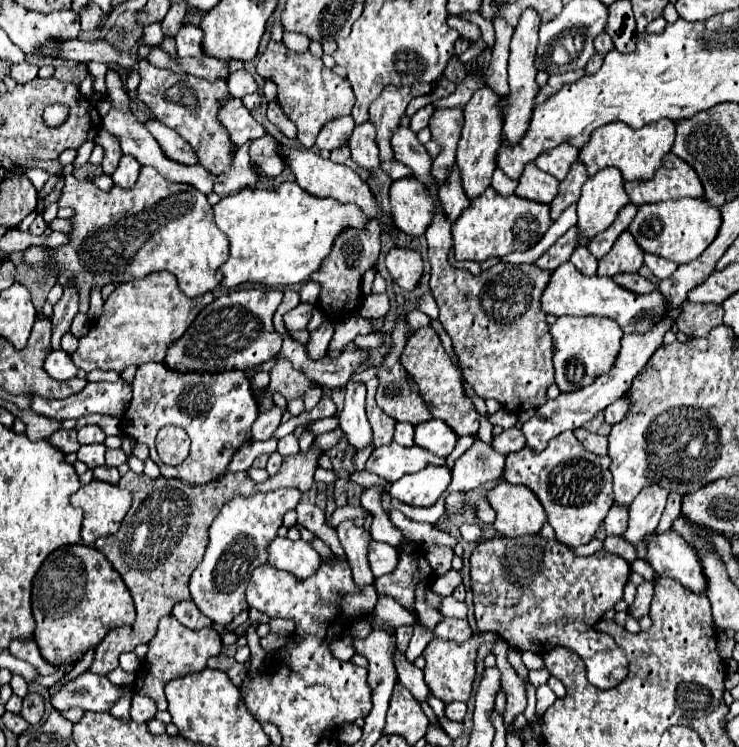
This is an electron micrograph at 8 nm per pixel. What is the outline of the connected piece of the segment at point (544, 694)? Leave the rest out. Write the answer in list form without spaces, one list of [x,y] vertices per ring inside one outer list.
[[[544,684],[544,686],[538,686],[538,688],[536,688],[536,698],[538,698],[536,712],[538,712],[538,714],[544,714],[544,712],[546,712],[546,708],[554,704],[556,694],[550,690],[550,686],[548,686],[548,684]]]

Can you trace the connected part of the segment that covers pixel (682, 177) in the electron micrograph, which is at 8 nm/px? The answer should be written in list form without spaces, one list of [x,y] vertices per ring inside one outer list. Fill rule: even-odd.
[[[666,154],[664,164],[656,170],[654,178],[648,182],[626,182],[624,184],[630,202],[640,206],[644,202],[662,202],[678,198],[702,198],[704,188],[700,178],[682,158],[676,154]]]

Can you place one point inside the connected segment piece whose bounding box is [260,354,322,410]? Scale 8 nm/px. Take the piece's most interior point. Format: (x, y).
(290, 383)

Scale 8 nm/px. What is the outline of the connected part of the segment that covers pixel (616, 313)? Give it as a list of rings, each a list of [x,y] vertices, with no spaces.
[[[564,262],[550,274],[550,282],[544,288],[544,294],[540,298],[540,308],[544,308],[544,312],[552,316],[566,316],[566,314],[570,316],[606,316],[618,322],[624,334],[632,334],[632,332],[642,334],[650,330],[668,312],[668,304],[664,302],[666,300],[658,290],[652,294],[640,296],[640,294],[624,290],[612,278],[602,278],[602,276],[588,278],[580,274],[572,266],[572,262]]]

